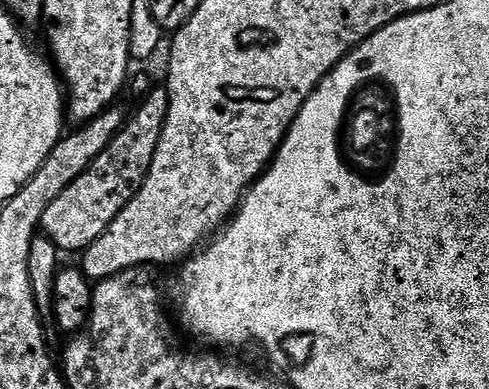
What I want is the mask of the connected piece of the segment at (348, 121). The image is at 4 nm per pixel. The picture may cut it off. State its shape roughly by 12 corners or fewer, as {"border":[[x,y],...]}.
{"border":[[364,77],[336,125],[336,161],[377,185],[396,173],[400,93]]}

